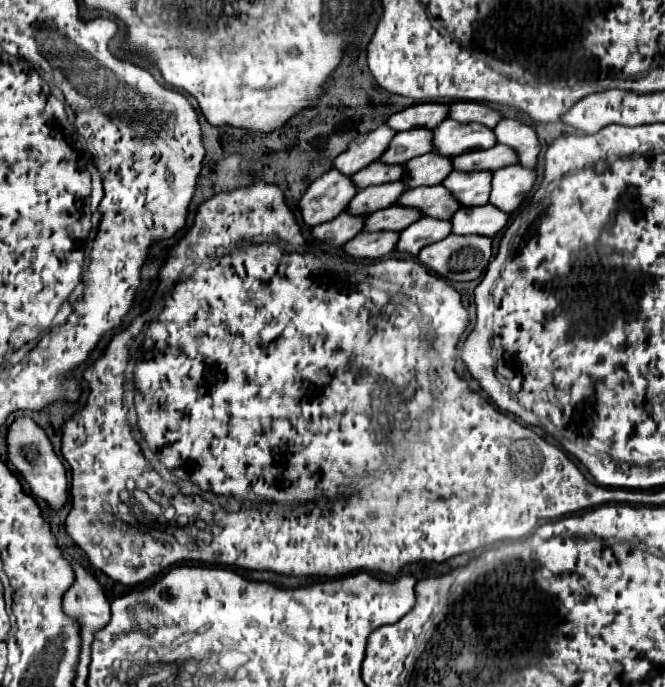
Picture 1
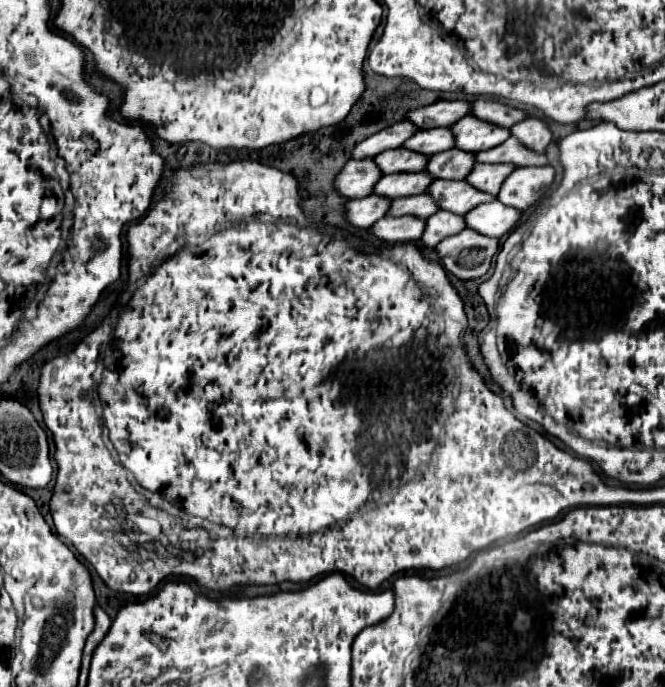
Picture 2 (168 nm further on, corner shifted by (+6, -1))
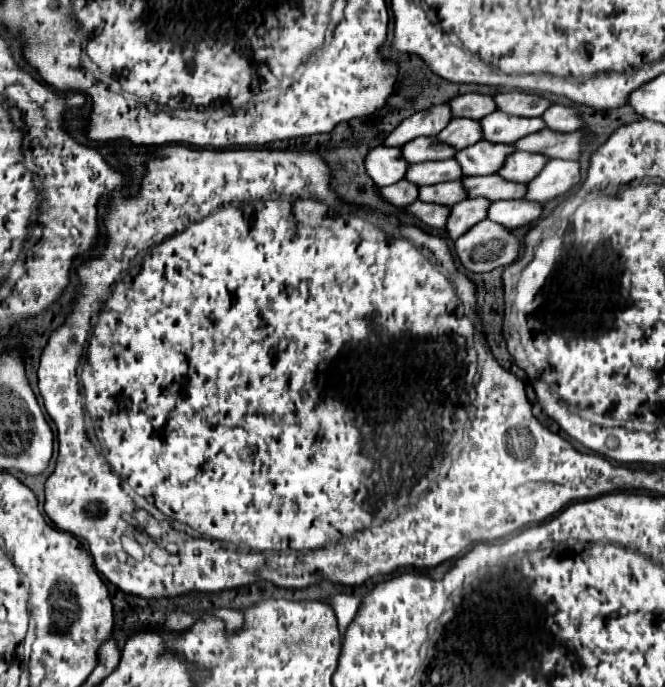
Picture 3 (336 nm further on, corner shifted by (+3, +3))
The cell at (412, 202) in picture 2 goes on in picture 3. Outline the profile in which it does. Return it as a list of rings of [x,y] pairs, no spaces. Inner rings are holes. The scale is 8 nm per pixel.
[[[461,180],[433,184],[433,186],[421,186],[419,188],[419,200],[429,204],[441,204],[441,206],[453,206],[465,198],[465,190],[461,190]]]

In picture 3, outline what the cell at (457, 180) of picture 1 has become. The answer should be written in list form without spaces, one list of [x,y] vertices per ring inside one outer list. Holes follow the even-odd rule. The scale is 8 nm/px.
[[[515,152],[509,154],[503,162],[503,166],[497,170],[497,174],[509,182],[529,182],[529,178],[535,178],[547,158],[543,154],[525,154],[525,152]]]

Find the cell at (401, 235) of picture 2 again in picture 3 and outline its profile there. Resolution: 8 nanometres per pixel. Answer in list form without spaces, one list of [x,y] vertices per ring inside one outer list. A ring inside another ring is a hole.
[[[413,202],[405,208],[407,214],[415,216],[421,224],[429,228],[445,228],[445,218],[449,216],[449,206],[437,206],[437,204],[425,204],[425,202]]]

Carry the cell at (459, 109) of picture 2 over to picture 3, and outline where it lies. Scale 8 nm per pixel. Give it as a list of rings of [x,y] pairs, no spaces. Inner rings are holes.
[[[463,94],[449,102],[453,118],[471,118],[481,120],[489,112],[495,112],[493,98],[485,94]]]

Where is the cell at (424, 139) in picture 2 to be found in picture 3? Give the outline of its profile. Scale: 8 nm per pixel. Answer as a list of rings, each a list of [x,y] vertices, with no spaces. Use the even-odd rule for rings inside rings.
[[[453,118],[445,126],[445,130],[441,130],[435,136],[435,140],[449,144],[455,150],[463,150],[469,144],[475,144],[481,140],[481,126],[477,126],[477,122],[469,118]]]

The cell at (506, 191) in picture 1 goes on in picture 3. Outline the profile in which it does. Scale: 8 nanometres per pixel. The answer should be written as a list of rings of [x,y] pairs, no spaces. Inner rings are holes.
[[[549,160],[545,168],[531,182],[527,182],[525,198],[543,204],[551,198],[565,194],[579,180],[581,174],[579,164],[575,160]]]

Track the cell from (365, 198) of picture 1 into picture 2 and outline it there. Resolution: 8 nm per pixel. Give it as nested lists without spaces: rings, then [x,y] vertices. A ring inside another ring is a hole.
[[[426,170],[422,172],[398,172],[398,174],[388,174],[384,176],[374,192],[382,194],[386,198],[402,198],[402,196],[414,196],[414,194],[422,194],[430,188],[430,182],[434,182],[436,178],[430,178],[426,174]]]

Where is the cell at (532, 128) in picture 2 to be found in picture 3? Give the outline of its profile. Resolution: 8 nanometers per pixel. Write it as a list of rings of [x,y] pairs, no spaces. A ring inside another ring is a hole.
[[[553,104],[549,106],[541,120],[545,122],[545,128],[553,130],[553,132],[575,132],[583,126],[581,118],[577,116],[577,112],[569,106],[563,106],[563,104]]]

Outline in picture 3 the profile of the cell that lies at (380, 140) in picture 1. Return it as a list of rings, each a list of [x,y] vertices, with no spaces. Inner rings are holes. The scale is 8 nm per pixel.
[[[441,104],[441,106],[433,106],[429,110],[417,112],[409,118],[405,118],[381,144],[383,146],[403,146],[405,142],[419,138],[419,136],[433,136],[439,134],[445,124],[449,124],[451,116],[449,116],[449,106]]]

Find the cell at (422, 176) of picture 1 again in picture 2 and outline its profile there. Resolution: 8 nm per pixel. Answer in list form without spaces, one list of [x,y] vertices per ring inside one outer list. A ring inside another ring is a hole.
[[[446,150],[440,154],[434,154],[428,162],[428,172],[434,178],[448,178],[448,180],[464,180],[466,174],[470,174],[470,168],[474,168],[474,152],[466,150]]]

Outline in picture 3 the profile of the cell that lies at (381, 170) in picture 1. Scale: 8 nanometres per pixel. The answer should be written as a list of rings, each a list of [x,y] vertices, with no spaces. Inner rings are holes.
[[[417,138],[401,146],[401,156],[409,164],[417,164],[425,160],[447,160],[447,158],[453,158],[453,154],[455,152],[451,146],[433,142],[433,138]]]

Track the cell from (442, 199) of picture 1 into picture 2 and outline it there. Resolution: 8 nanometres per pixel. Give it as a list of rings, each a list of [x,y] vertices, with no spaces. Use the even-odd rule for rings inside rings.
[[[436,180],[430,186],[428,194],[434,196],[434,200],[438,202],[438,206],[442,210],[450,210],[450,212],[462,214],[462,216],[468,214],[478,204],[496,200],[496,196],[474,190],[474,186],[470,186],[466,180],[460,180],[460,182],[458,180]]]

